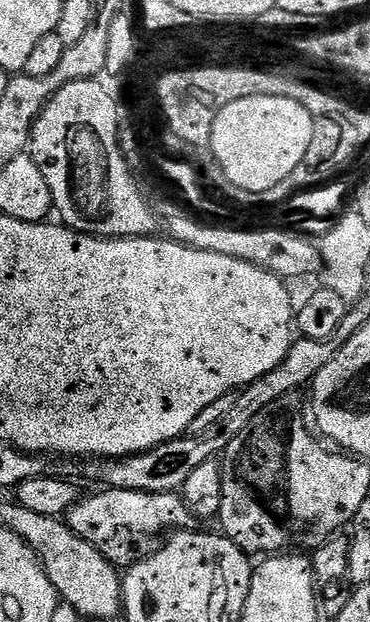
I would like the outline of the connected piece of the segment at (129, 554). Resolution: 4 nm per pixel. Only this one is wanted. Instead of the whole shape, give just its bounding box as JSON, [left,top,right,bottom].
[65,488,193,566]

